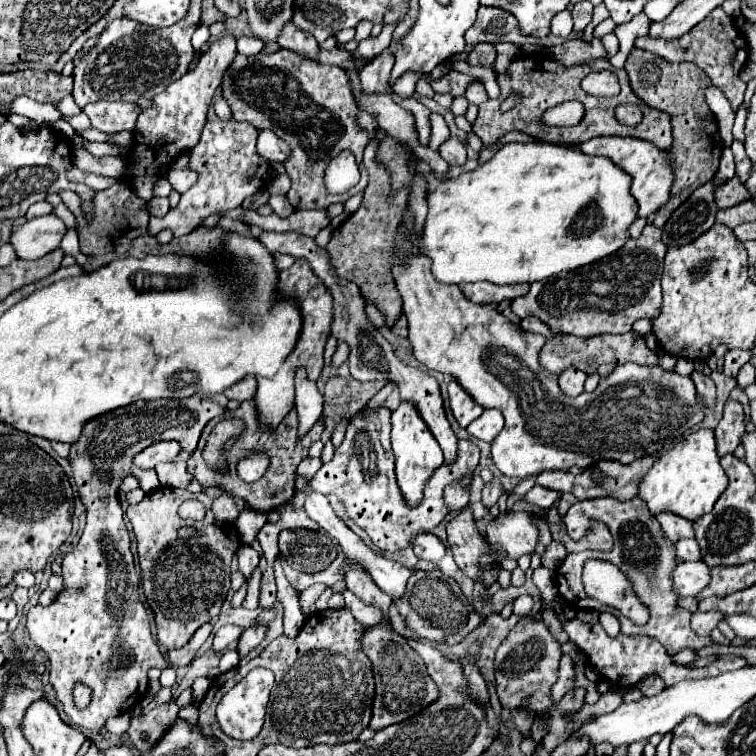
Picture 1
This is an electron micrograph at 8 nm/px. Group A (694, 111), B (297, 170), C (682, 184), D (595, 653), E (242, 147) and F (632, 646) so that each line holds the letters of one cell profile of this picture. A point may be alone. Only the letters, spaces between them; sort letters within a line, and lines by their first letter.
A C
B
D F
E

